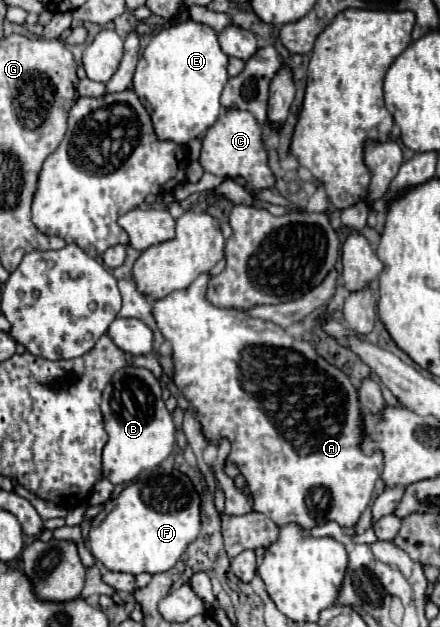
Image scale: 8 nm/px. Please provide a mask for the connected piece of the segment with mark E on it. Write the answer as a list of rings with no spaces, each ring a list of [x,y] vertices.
[[[186,20],[160,30],[138,60],[132,88],[148,104],[158,140],[188,144],[214,126],[220,116],[220,94],[228,82],[228,56],[220,50],[216,32],[200,22]]]

